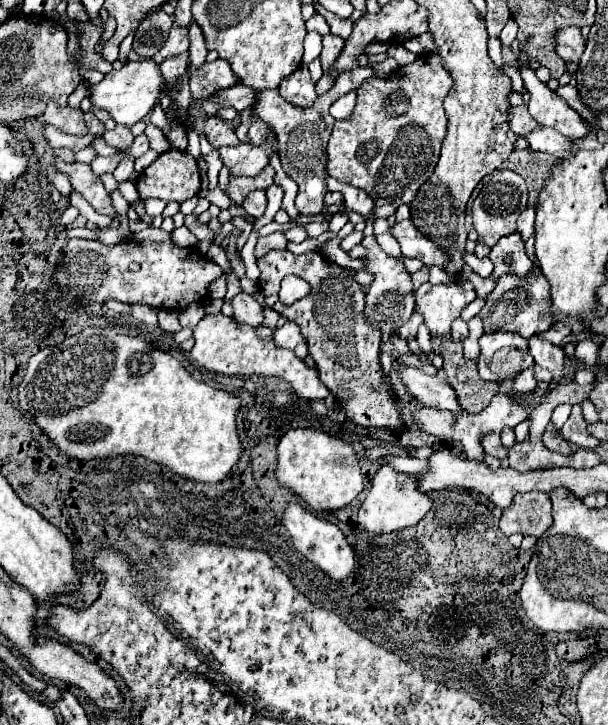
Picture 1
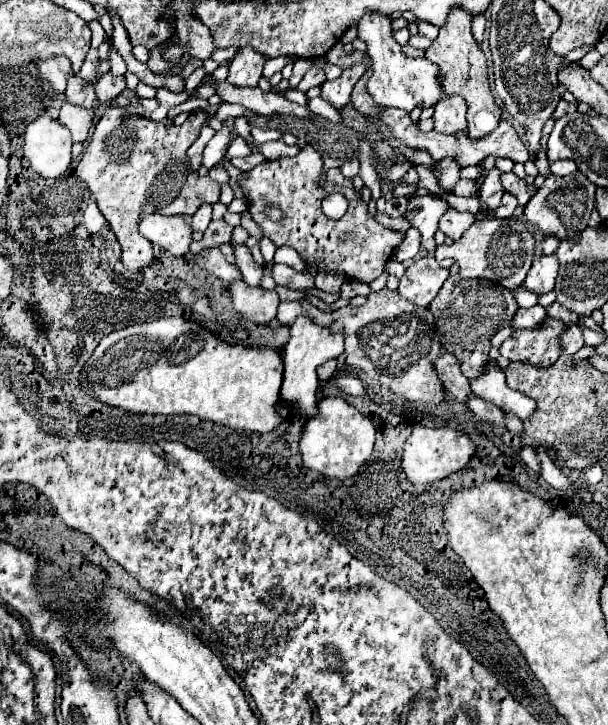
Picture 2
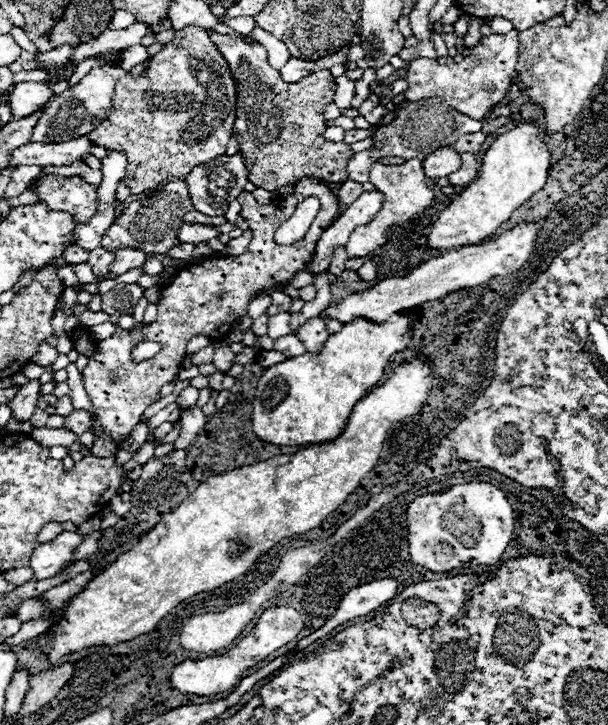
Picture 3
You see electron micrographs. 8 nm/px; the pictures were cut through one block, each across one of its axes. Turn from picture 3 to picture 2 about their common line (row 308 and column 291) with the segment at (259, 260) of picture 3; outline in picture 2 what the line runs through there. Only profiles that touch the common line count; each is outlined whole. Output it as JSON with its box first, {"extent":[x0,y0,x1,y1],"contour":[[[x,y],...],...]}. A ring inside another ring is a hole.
{"extent":[240,146,406,282],"contour":[[[304,146],[304,150],[294,158],[276,158],[262,162],[240,180],[240,186],[248,200],[248,212],[264,230],[264,236],[268,236],[276,246],[294,248],[308,266],[316,266],[320,270],[336,270],[346,278],[372,282],[382,274],[384,264],[394,254],[394,248],[398,248],[406,234],[378,224],[370,216],[368,206],[360,198],[360,194],[352,186],[342,184],[344,176],[340,168],[332,168],[326,172],[328,184],[336,184],[334,188],[318,188],[316,180],[320,176],[320,170],[322,158],[312,146]],[[330,192],[344,192],[350,200],[350,208],[340,220],[330,220],[320,208],[320,202]],[[268,206],[284,208],[284,220],[272,222],[266,216]]]}

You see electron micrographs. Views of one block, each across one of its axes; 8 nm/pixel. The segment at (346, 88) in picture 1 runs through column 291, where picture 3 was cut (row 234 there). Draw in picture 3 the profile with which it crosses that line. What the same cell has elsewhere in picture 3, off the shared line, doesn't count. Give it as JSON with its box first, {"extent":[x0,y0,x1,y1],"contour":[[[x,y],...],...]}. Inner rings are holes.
{"extent":[102,180,212,254],"contour":[[[172,180],[172,182],[164,184],[162,188],[150,192],[150,194],[144,194],[138,200],[130,202],[126,206],[126,210],[122,212],[122,216],[104,232],[102,248],[116,252],[120,248],[130,246],[130,248],[140,248],[146,254],[150,254],[150,252],[162,254],[174,246],[174,240],[178,240],[178,230],[184,222],[198,222],[198,224],[212,226],[210,216],[194,210],[186,182]]]}

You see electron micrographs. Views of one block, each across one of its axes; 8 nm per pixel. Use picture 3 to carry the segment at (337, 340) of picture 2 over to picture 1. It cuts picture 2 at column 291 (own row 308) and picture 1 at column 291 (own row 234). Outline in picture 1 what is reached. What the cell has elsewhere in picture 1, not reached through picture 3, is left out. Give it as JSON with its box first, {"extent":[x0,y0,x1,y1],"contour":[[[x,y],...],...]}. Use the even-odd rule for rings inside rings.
{"extent":[282,502,354,580],"contour":[[[290,502],[286,508],[284,508],[284,514],[282,514],[282,524],[286,526],[286,530],[290,532],[292,536],[292,542],[294,546],[312,562],[316,564],[320,570],[324,570],[330,578],[334,580],[344,580],[348,578],[348,574],[352,574],[354,570],[354,550],[352,546],[346,542],[342,530],[324,520],[324,518],[318,518],[314,512],[308,512],[304,506],[300,506],[298,502]]]}

